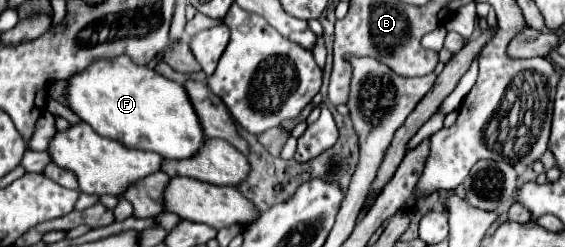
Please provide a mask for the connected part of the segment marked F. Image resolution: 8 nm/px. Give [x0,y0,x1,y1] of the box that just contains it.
[64,56,204,160]

